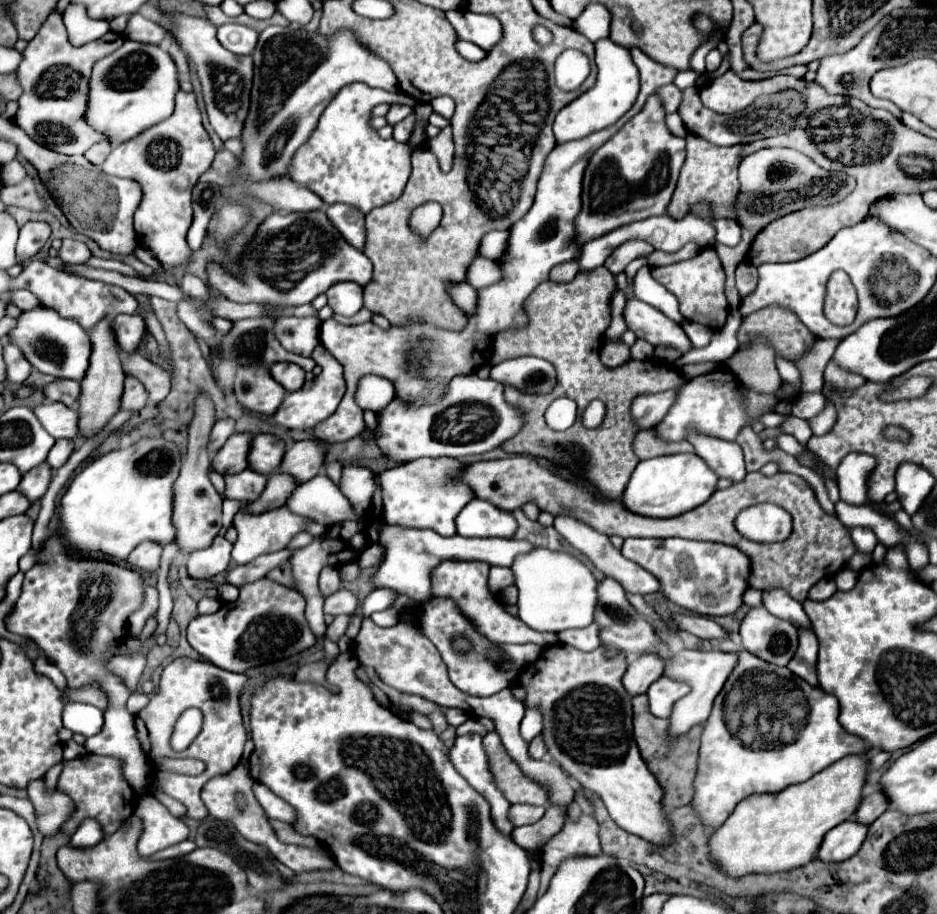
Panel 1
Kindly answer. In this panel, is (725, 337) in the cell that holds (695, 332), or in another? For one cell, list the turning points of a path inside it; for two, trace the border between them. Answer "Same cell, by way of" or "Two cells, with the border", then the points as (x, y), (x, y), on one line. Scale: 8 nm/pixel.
Two cells, with the border (694, 348), (701, 348), (705, 347), (705, 345), (708, 345), (711, 342), (711, 339), (713, 338), (714, 330)

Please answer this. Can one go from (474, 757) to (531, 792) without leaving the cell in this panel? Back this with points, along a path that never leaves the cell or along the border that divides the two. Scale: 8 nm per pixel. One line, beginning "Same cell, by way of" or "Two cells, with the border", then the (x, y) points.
Two cells, with the border (483, 736), (482, 744), (484, 745), (484, 752), (486, 753), (495, 785), (501, 790), (505, 799), (512, 804)

